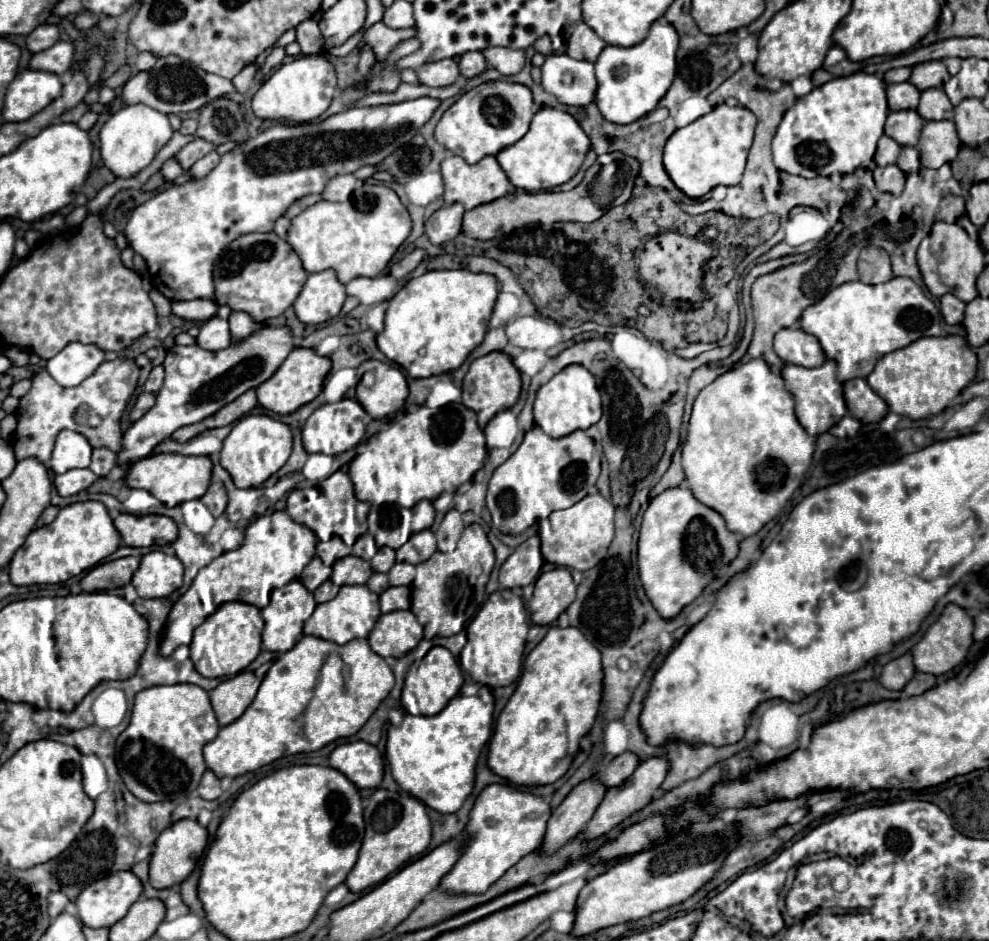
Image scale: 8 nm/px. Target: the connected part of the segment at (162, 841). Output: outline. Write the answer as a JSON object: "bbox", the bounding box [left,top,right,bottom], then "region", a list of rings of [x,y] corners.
{"bbox":[150,818,208,888],"region":[[[184,818],[168,826],[154,842],[154,852],[150,858],[150,884],[154,888],[170,888],[182,884],[188,878],[188,874],[194,870],[206,844],[208,844],[208,832],[196,820]]]}

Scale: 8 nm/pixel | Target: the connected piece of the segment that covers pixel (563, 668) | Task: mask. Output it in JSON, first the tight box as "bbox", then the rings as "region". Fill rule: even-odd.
{"bbox":[486,626,600,786],"region":[[[552,626],[544,640],[526,656],[520,682],[496,720],[486,760],[488,768],[516,786],[544,786],[562,778],[578,752],[582,736],[594,724],[600,706],[600,680],[600,652],[588,644],[588,638],[578,628]]]}

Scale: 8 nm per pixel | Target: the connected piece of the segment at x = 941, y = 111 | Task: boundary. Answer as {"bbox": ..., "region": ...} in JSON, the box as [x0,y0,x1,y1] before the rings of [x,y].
{"bbox":[916,88,954,122],"region":[[[942,88],[924,90],[916,110],[920,112],[920,116],[926,122],[930,122],[930,120],[952,120],[954,118],[954,112],[952,112],[954,106]]]}

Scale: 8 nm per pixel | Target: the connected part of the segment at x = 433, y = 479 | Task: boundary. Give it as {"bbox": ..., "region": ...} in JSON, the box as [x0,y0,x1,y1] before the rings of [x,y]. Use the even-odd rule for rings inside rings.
{"bbox":[348,402,486,508],"region":[[[426,402],[407,407],[401,418],[388,422],[384,430],[368,438],[366,450],[350,463],[348,474],[356,488],[356,498],[368,504],[400,504],[414,508],[420,500],[436,500],[444,492],[456,492],[460,484],[468,482],[476,470],[482,468],[486,458],[486,438],[476,422],[476,412],[464,404],[454,404],[444,410],[430,410]]]}

